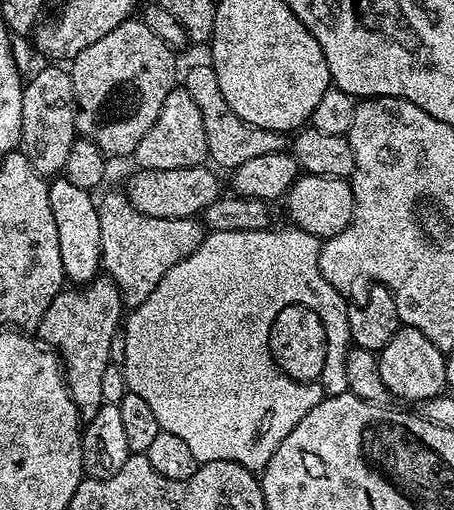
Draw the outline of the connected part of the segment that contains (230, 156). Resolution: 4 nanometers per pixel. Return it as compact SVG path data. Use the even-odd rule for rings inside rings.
M211 65L189 67L187 75L184 78L182 75L181 86L189 92L189 96L193 96L197 108L201 111L201 121L205 123L207 156L216 167L224 166L227 172L233 172L238 166L246 164L256 156L269 156L269 152L280 152L284 149L284 135L280 131L257 128L241 120L241 116L237 116L237 112L229 108L229 100L225 100L221 84L217 81L217 72Z

